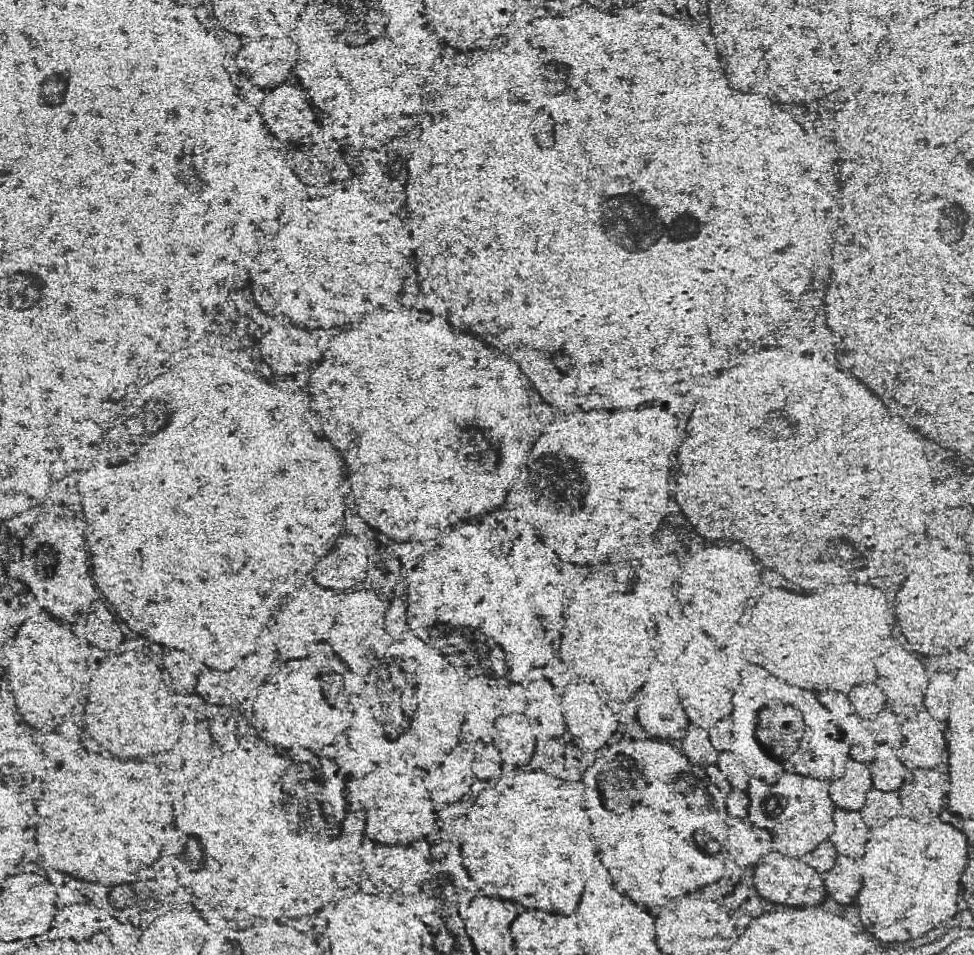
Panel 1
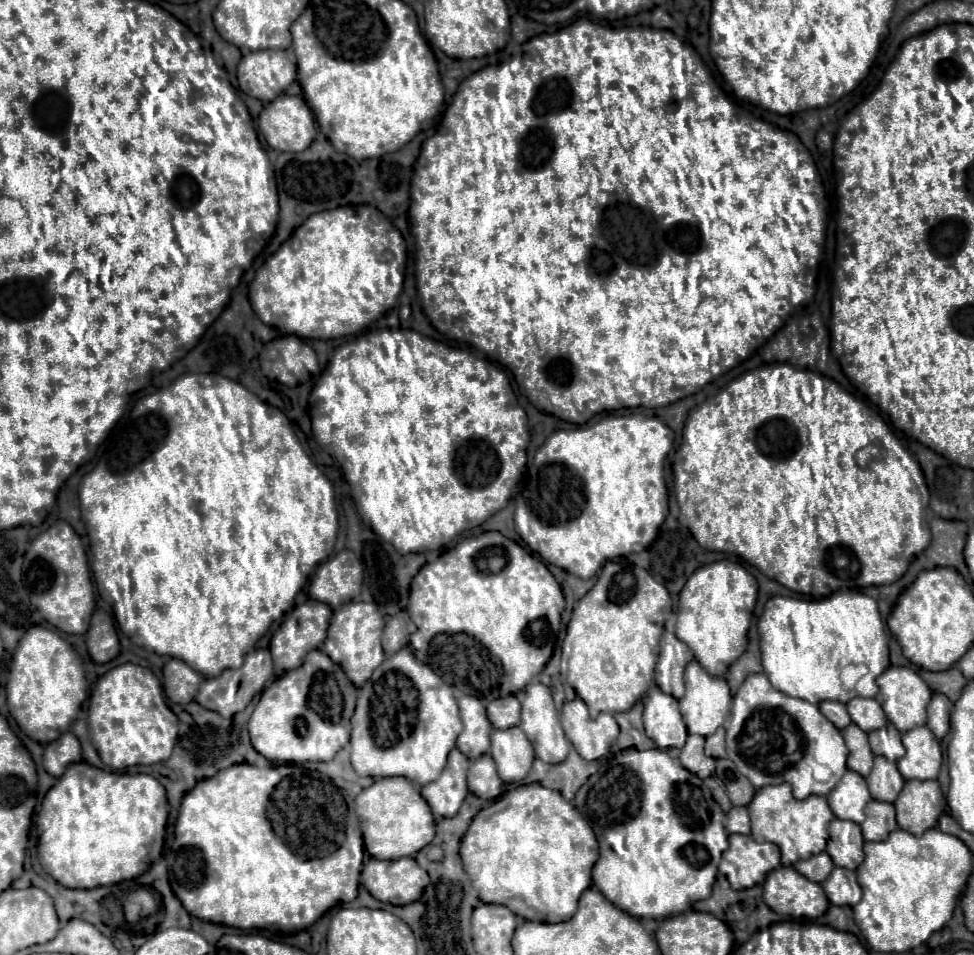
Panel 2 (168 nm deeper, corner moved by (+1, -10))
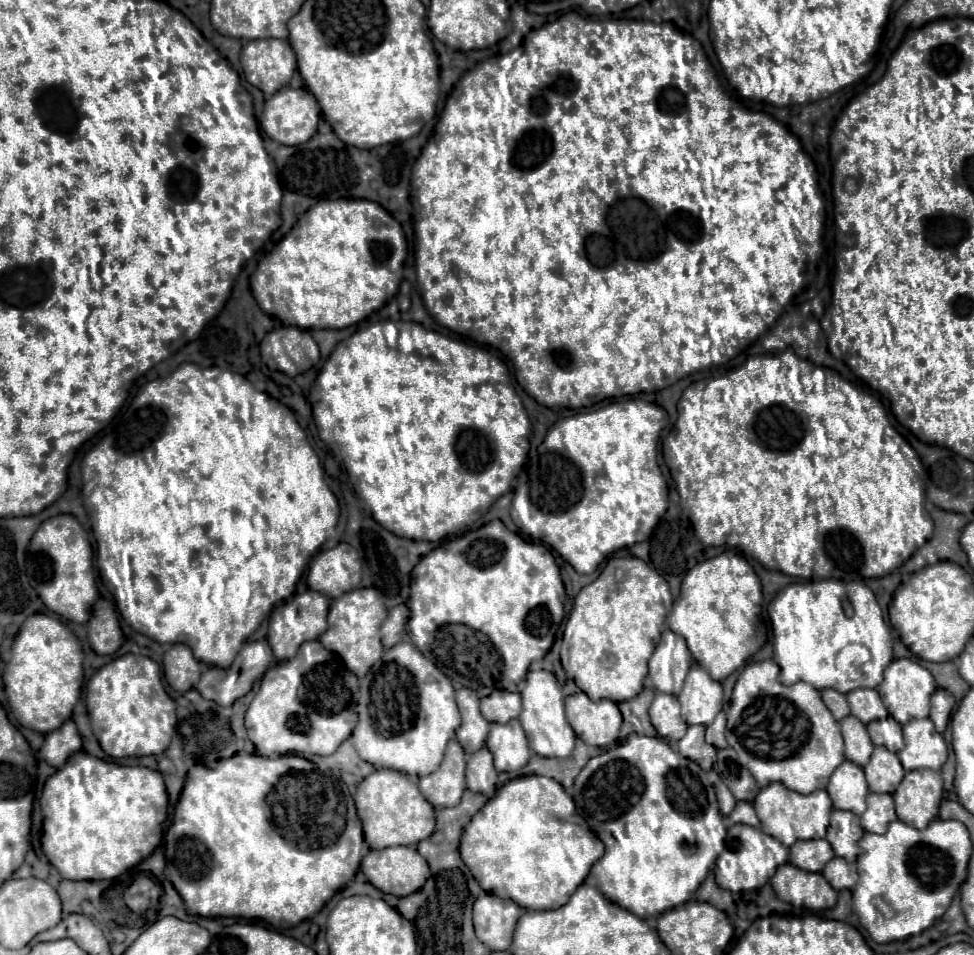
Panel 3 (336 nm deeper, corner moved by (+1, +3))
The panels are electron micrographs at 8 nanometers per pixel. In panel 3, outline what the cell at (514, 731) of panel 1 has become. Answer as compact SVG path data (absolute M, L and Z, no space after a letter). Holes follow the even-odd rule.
M511 719L505 725L493 723L487 737L487 749L491 749L497 771L517 771L529 761L527 737L517 719Z

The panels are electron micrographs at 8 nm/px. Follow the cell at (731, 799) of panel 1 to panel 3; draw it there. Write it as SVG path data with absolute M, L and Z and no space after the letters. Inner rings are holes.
M739 801L735 811L729 815L729 821L733 823L745 823L745 825L751 825L751 827L759 827L759 819L755 815L755 809L751 803L745 803L745 801Z

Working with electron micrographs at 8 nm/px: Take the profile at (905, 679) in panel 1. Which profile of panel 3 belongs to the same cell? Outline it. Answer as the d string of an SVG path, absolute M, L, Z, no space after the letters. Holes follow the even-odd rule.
M895 659L885 669L883 683L877 689L879 689L879 695L883 697L883 703L889 709L889 715L895 717L895 721L899 721L901 725L905 725L915 717L929 717L929 699L931 699L931 693L935 691L935 681L933 681L933 675L927 669L923 669L919 663L911 659Z

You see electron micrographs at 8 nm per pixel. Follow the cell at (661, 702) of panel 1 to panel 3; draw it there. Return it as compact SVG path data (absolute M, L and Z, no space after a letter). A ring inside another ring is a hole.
M655 693L655 699L649 709L649 717L657 733L669 741L679 741L687 731L687 723L681 717L679 701L675 695Z

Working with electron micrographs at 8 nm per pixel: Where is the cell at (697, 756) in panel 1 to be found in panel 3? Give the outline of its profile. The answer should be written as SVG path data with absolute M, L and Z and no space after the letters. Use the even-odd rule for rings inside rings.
M689 725L685 737L677 743L677 749L683 757L695 761L703 771L709 771L715 763L717 749L705 741L703 725Z

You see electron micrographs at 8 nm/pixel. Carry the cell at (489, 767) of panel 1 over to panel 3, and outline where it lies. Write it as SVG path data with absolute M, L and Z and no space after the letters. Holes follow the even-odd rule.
M487 747L479 749L469 757L465 779L467 779L467 789L473 793L483 793L487 797L495 793L497 771L493 767L493 757Z

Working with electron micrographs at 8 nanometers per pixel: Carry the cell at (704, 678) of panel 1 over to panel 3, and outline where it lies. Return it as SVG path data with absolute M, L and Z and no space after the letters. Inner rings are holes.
M693 663L691 671L687 675L685 687L679 693L679 703L681 703L683 719L687 721L687 725L695 725L695 723L709 725L715 719L715 715L721 711L721 707L723 707L723 687L721 687L719 681L711 679L709 673L703 667L699 667L697 663Z

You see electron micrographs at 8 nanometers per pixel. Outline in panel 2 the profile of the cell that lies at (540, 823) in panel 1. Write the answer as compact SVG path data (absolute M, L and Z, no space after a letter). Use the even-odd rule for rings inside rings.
M539 782L513 788L479 810L461 840L459 854L465 858L463 866L487 904L503 904L517 916L537 922L567 922L575 910L583 890L591 886L591 870L599 858L599 848L591 826L575 810L575 806L557 790L549 790Z

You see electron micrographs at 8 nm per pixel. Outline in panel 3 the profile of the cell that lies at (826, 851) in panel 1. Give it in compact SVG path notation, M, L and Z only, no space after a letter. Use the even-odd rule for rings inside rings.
M809 839L809 841L797 841L795 845L789 847L791 859L789 863L807 869L813 873L819 873L827 861L833 859L833 849L825 839Z

